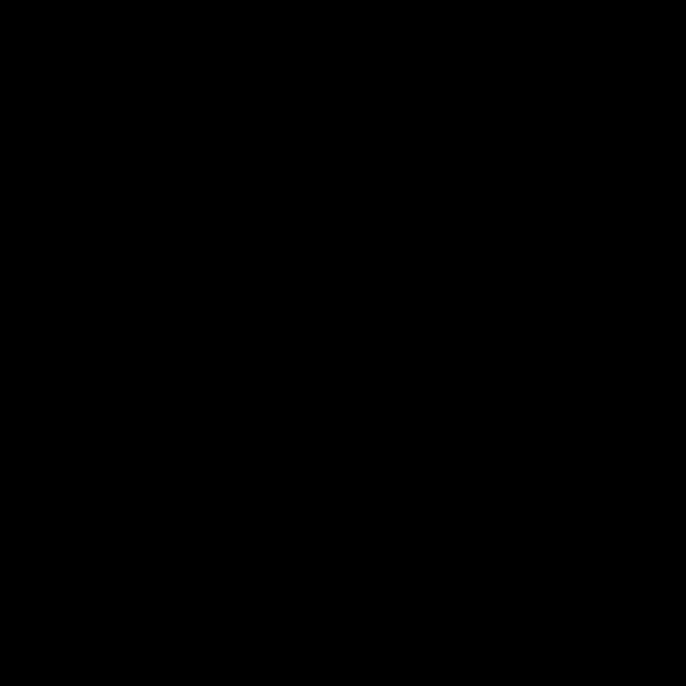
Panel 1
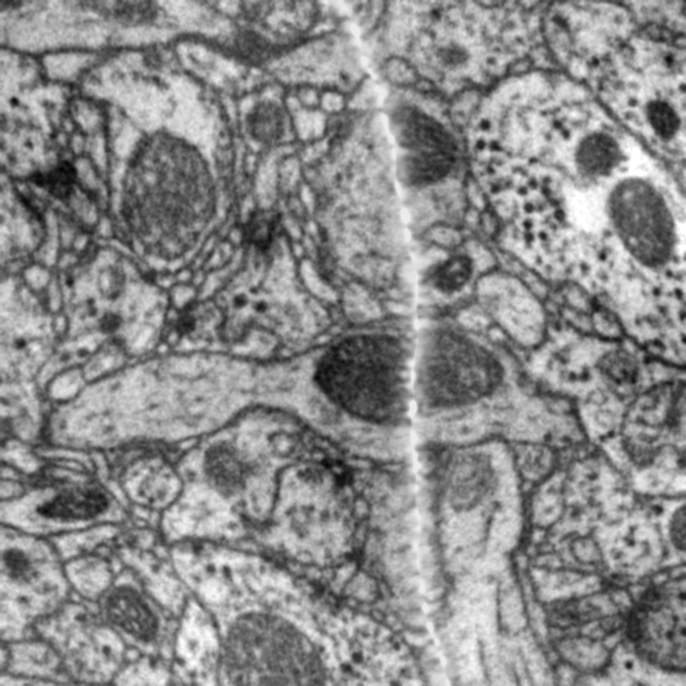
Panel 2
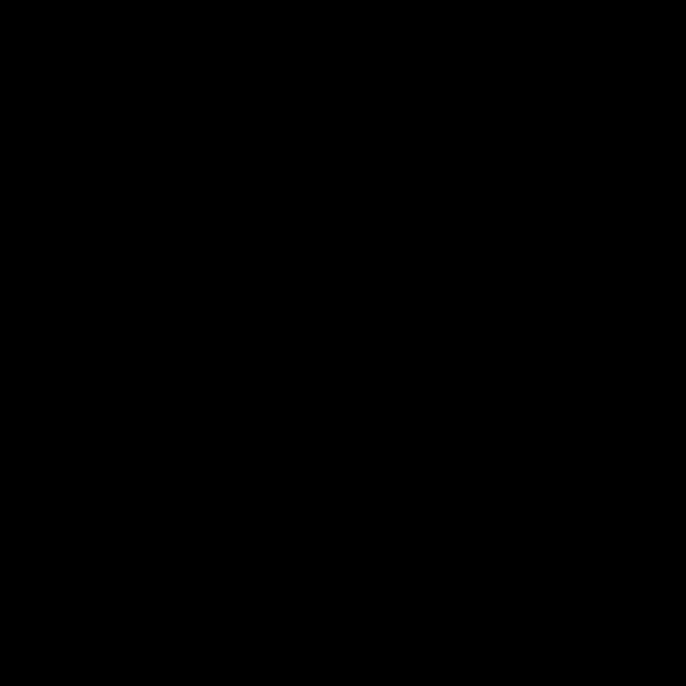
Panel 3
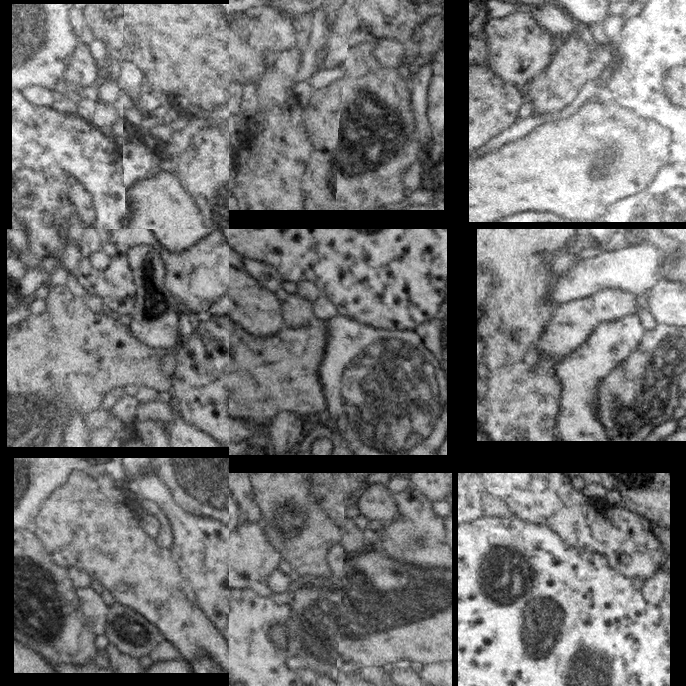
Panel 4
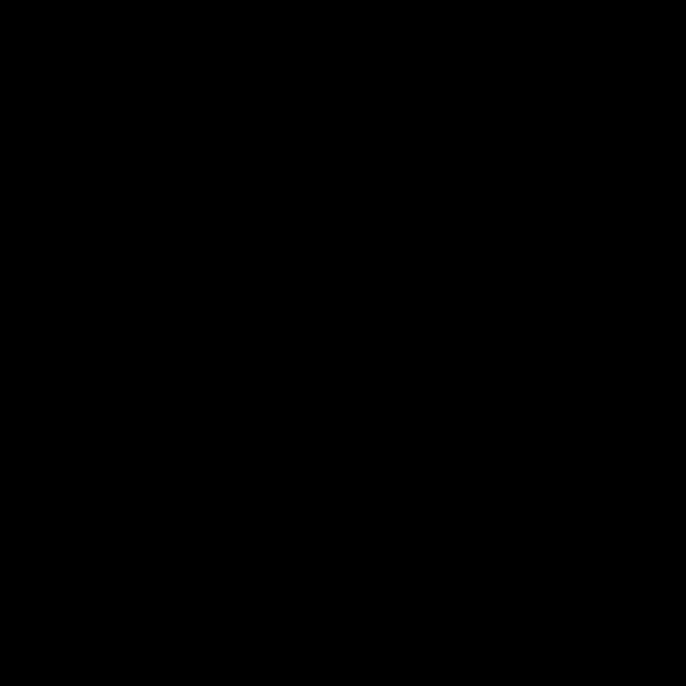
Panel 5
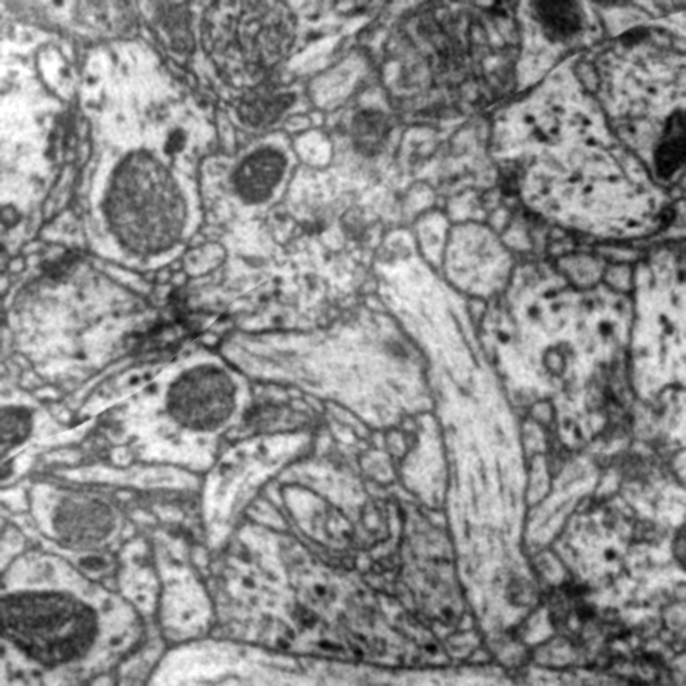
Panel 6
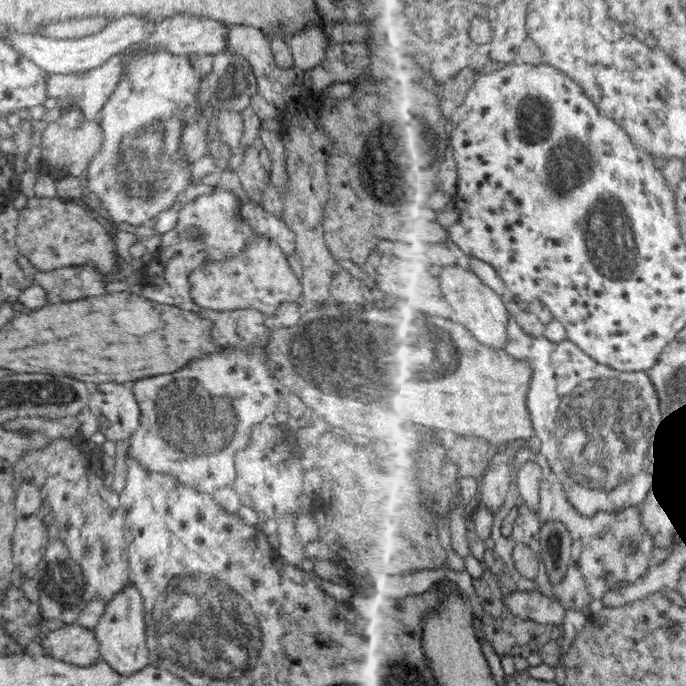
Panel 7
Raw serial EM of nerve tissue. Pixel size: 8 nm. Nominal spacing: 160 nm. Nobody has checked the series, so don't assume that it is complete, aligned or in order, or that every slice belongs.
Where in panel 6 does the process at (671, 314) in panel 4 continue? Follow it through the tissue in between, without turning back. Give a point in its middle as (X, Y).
(312, 146)

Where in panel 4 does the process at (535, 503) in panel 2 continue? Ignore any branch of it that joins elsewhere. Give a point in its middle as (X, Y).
(287, 429)

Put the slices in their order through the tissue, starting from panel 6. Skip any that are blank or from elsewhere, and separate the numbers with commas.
6, 2, 7, 4

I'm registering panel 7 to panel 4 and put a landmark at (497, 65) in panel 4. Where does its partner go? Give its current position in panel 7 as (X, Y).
(30, 245)

